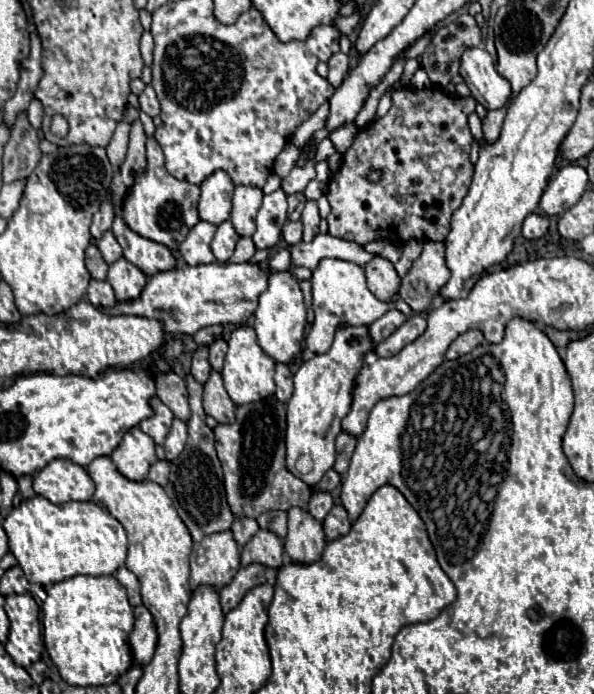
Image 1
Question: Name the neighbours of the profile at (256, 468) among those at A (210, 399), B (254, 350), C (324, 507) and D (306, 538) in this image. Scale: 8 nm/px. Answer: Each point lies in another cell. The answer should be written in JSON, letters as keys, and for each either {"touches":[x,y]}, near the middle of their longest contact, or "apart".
{"A":{"touches":[233,420]},"B":{"touches":[255,400]},"C":{"touches":[309,498]},"D":{"touches":[296,506]}}

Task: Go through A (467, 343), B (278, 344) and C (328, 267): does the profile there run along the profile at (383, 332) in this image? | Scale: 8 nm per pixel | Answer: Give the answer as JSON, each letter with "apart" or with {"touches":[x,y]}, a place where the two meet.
{"A":"apart","B":"apart","C":{"touches":[379,316]}}

